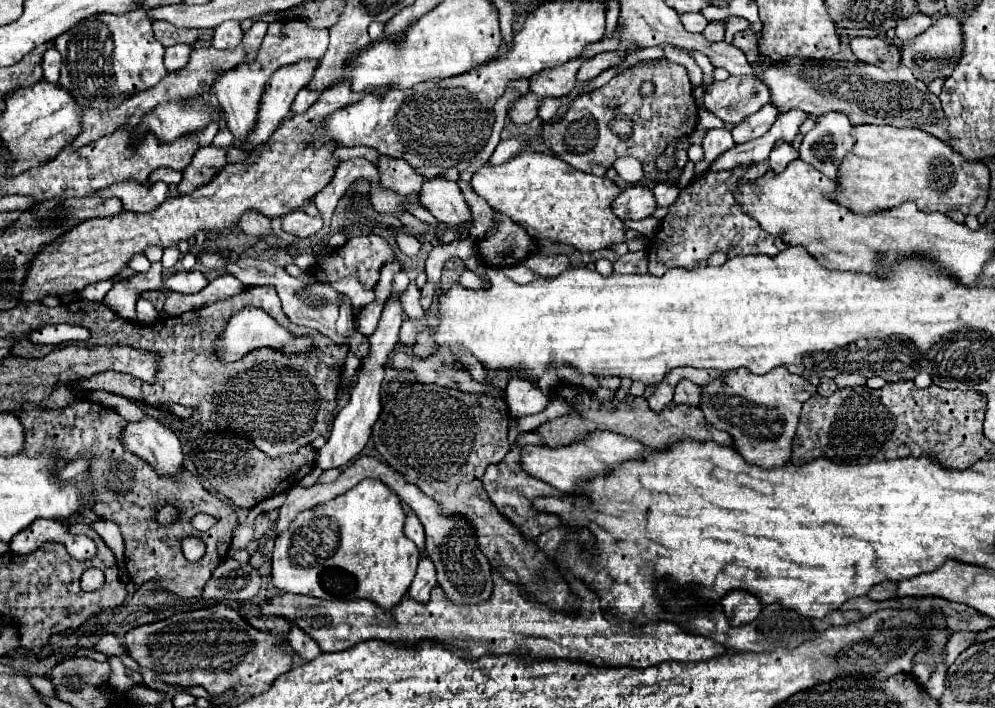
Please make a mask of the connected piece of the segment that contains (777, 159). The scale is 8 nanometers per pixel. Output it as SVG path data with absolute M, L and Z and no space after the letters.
M782 142L782 146L776 144L776 146L772 148L772 154L770 154L770 168L772 168L774 172L780 172L780 170L784 170L790 162L794 162L794 160L798 160L798 158L800 158L800 154L798 154L798 150L792 148L792 144L788 144L788 142Z

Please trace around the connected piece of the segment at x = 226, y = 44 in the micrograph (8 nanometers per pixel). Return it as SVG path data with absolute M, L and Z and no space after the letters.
M228 20L228 22L222 22L216 32L214 32L214 40L212 40L212 46L218 48L218 50L234 50L240 40L242 40L242 28L240 28L240 22L236 20Z

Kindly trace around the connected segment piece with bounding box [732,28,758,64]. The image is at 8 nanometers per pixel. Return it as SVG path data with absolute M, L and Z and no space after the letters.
M752 28L736 34L732 44L736 44L736 46L746 54L746 60L748 60L750 64L758 58L758 40L756 40L756 34L754 34Z

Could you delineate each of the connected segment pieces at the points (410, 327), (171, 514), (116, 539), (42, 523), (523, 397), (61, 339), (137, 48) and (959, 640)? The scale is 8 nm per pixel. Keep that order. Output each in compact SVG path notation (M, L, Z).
M424 316L422 320L412 320L412 318L406 320L406 322L402 324L402 328L400 328L400 342L402 342L404 346L414 346L418 334L420 334L424 328L426 328L426 316Z
M164 506L164 508L160 508L158 510L158 520L160 520L160 526L170 526L174 520L176 520L176 516L178 516L178 512L176 512L176 508L174 506Z
M96 520L96 522L92 522L92 528L106 542L106 546L114 552L116 560L120 562L124 558L124 540L122 540L122 534L120 534L118 526L110 520Z
M38 518L28 528L24 528L22 532L18 532L12 538L10 550L16 554L28 554L28 552L38 550L42 544L47 542L62 543L70 534L68 532L69 526L70 520L59 521Z
M520 372L510 376L506 398L508 398L508 410L514 418L534 414L534 408L546 408L550 400L538 386L534 386L532 380L524 378Z
M54 324L54 326L44 326L36 328L28 334L30 342L34 344L64 344L64 342L80 342L88 340L88 332L80 326L70 326L70 324Z
M138 8L124 16L94 14L78 22L68 34L54 40L54 48L62 54L62 74L58 86L72 94L82 108L108 112L132 94L156 86L168 70L164 68L164 46L154 38L146 10Z
M954 632L952 634L952 638L948 640L948 644L946 644L946 652L944 652L944 662L950 666L956 658L958 658L958 654L960 652L964 652L970 644L972 644L972 640L976 638L976 634L972 634L972 632Z

